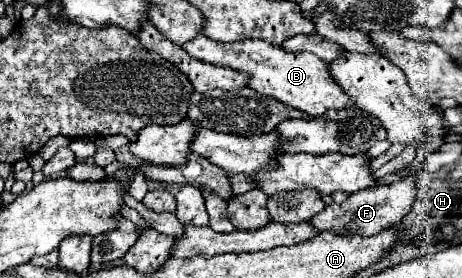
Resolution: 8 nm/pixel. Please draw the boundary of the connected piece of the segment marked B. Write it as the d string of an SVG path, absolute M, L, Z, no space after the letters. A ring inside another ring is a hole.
M200 34L192 42L184 44L184 50L192 54L192 58L208 62L208 64L218 64L226 66L232 70L240 70L250 74L250 88L256 90L258 94L272 96L292 108L304 110L310 116L322 116L326 110L344 110L354 106L354 100L348 98L348 94L334 82L328 70L328 62L320 60L316 54L310 52L286 52L280 46L272 46L264 40L240 40L240 42L230 42L230 44L220 44L210 40L208 36Z

